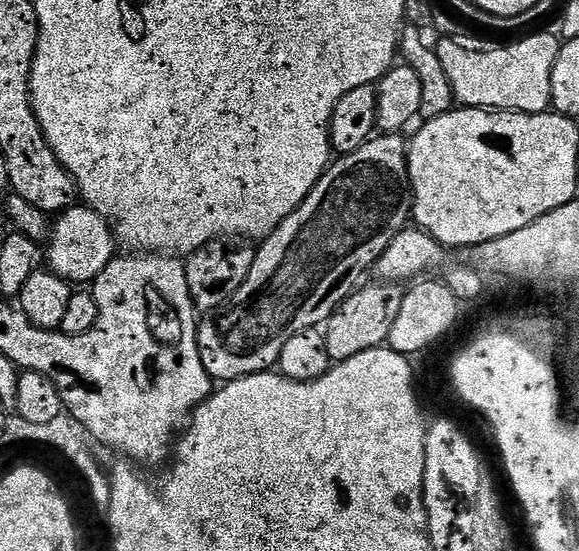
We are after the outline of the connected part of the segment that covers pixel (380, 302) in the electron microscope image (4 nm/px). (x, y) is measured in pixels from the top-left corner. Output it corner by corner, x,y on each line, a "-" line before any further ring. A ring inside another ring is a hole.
374,281
371,287
359,286
333,311
324,324
328,357
334,363
343,363
368,349
383,346
392,333
392,325
400,313
403,288
396,283

